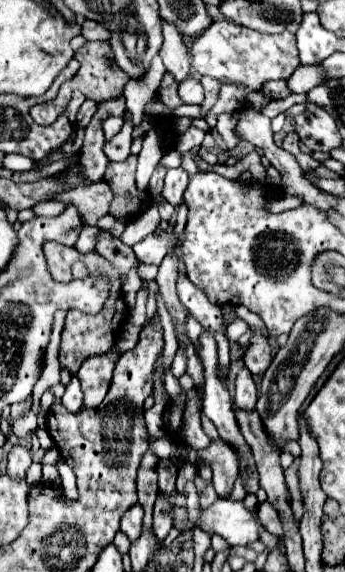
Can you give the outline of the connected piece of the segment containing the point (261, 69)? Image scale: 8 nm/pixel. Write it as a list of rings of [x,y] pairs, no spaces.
[[[218,21],[204,31],[204,35],[196,37],[192,43],[192,67],[200,75],[210,75],[217,80],[229,80],[231,84],[222,85],[218,103],[210,109],[205,120],[211,128],[214,128],[220,113],[236,111],[236,103],[244,105],[246,93],[258,91],[260,85],[268,79],[288,79],[292,71],[300,65],[298,51],[296,51],[296,39],[292,33],[284,31],[278,35],[264,35],[258,31],[252,31],[248,27],[236,25],[232,21]]]

